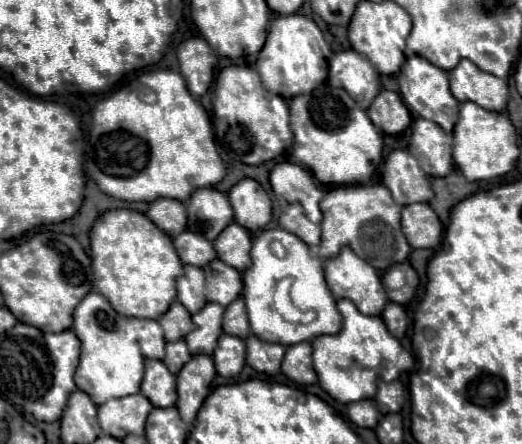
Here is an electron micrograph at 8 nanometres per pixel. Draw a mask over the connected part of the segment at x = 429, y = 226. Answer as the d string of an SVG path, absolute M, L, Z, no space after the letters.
M412 203L402 207L402 231L412 249L422 249L438 247L444 227L428 203Z

